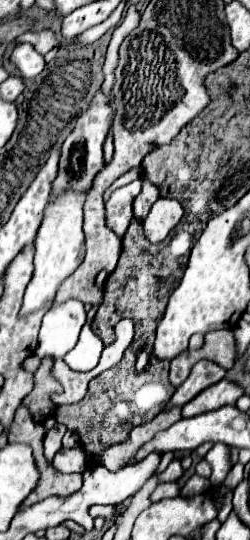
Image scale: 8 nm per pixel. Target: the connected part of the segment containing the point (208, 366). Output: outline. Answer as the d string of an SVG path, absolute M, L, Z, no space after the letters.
M200 360L198 364L194 364L188 380L176 388L176 392L172 394L172 398L168 400L168 404L164 406L164 410L176 408L176 406L184 406L188 400L192 400L198 392L202 392L204 388L216 384L218 380L222 380L226 376L226 370L222 366L218 366L212 360Z

